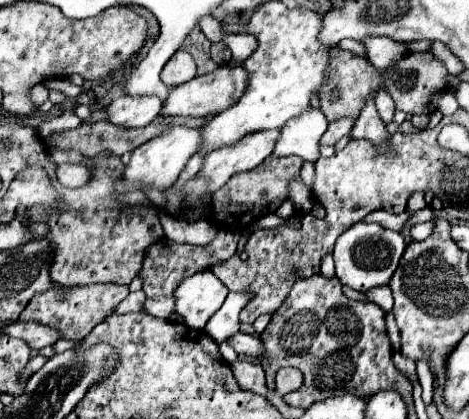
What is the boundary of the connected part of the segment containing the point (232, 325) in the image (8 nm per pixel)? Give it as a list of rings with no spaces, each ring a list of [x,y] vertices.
[[[228,293],[224,305],[216,311],[216,315],[206,323],[206,333],[214,341],[224,341],[232,339],[236,333],[240,333],[240,319],[238,313],[240,309],[248,303],[250,295],[248,293]]]

